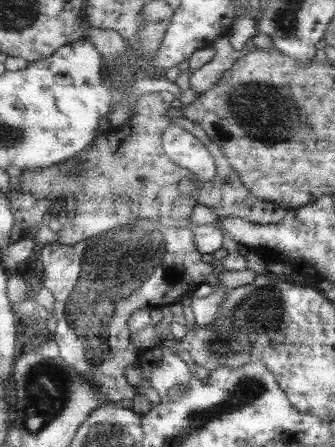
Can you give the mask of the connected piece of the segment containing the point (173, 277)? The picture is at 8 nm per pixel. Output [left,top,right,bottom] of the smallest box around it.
[43,219,226,403]

